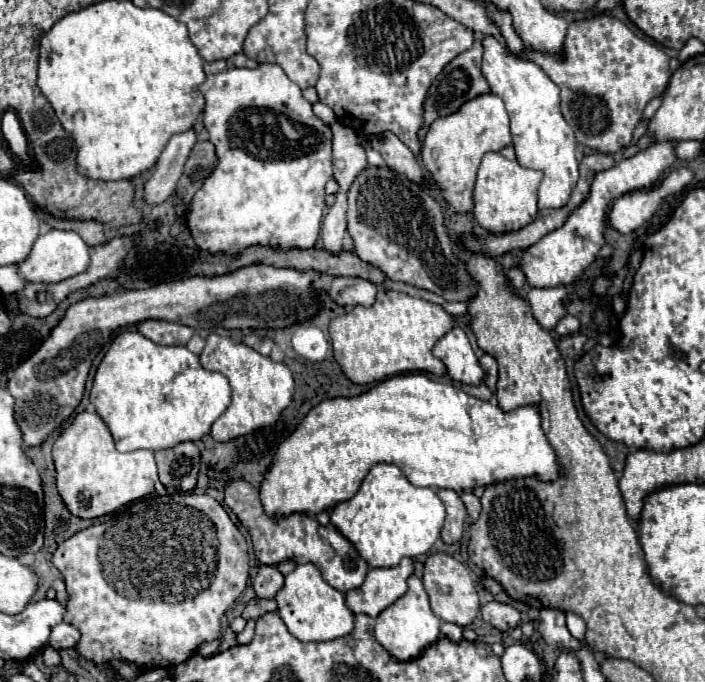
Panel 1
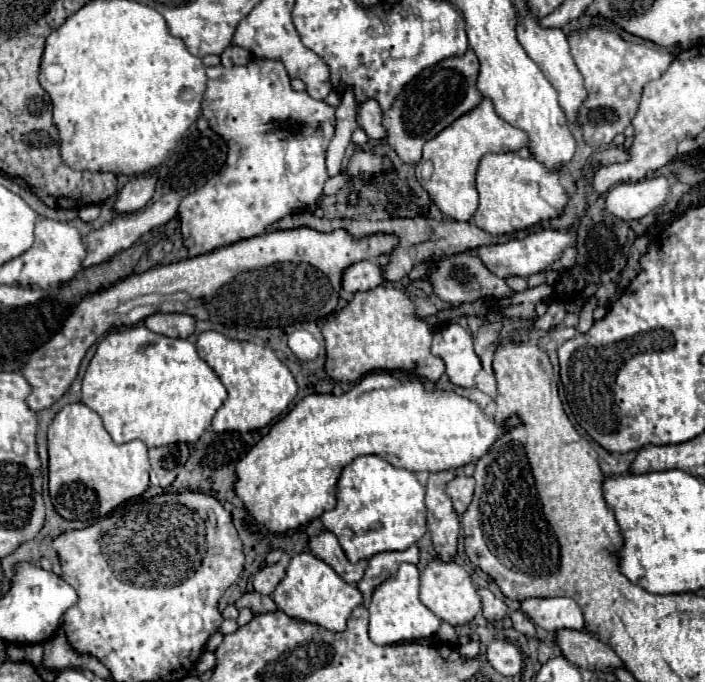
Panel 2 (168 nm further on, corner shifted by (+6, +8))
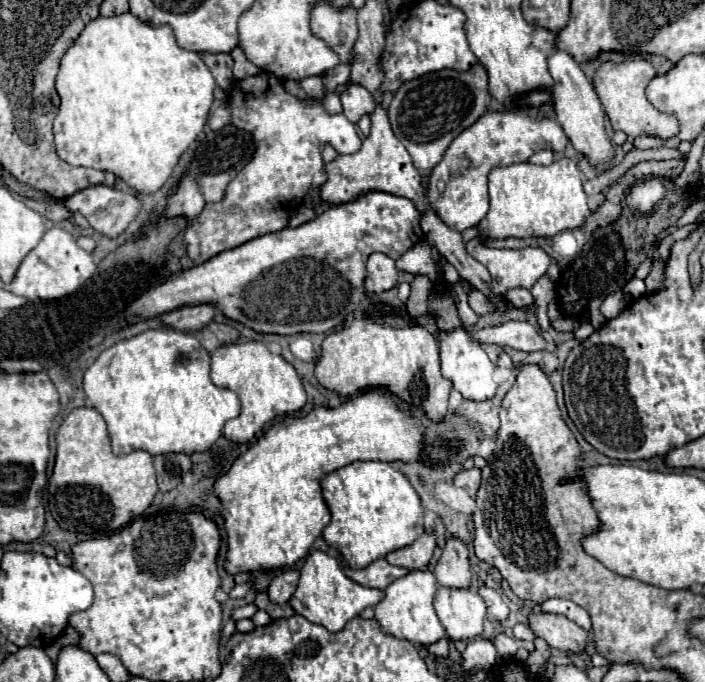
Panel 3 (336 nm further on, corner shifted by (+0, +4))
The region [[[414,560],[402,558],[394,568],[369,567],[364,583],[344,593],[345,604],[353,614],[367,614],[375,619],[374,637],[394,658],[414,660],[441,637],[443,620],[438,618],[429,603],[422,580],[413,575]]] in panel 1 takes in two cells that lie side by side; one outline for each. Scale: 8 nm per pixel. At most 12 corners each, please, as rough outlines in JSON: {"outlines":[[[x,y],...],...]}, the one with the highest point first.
{"outlines":[[[414,560],[369,567],[364,583],[344,593],[353,614],[376,619],[408,590]],[[422,580],[378,614],[375,640],[400,661],[441,637]]]}

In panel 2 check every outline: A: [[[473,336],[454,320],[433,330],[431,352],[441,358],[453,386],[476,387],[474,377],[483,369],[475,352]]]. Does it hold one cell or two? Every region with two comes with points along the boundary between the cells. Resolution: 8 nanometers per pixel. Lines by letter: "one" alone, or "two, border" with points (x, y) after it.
A: one

